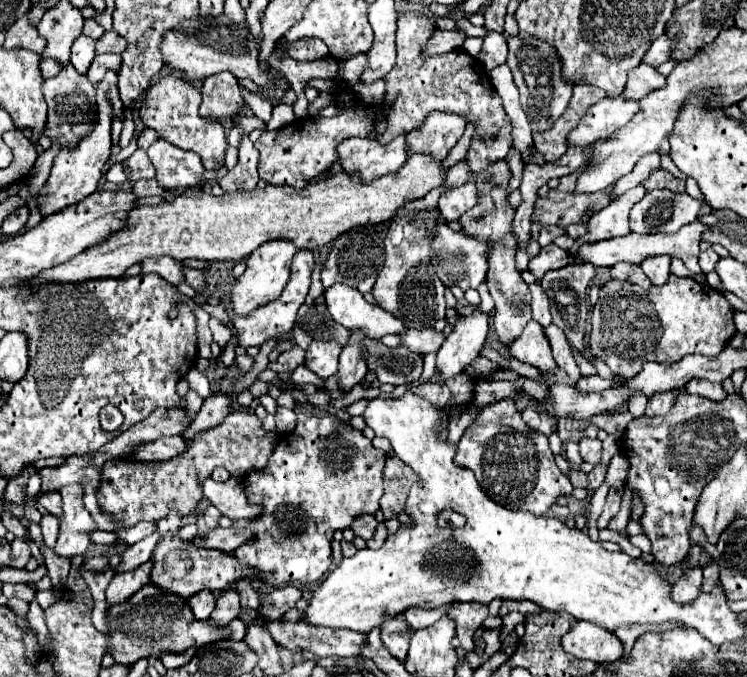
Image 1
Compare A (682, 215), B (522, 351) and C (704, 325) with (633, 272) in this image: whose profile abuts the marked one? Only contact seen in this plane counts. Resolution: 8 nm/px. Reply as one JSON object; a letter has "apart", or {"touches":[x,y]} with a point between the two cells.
{"A":"apart","B":"apart","C":{"touches":[632,283]}}

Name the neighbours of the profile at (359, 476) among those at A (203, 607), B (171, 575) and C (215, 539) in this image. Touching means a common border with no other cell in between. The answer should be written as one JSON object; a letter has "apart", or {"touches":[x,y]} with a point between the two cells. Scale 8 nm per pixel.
{"A":"apart","B":{"touches":[251,566]},"C":{"touches":[245,541]}}

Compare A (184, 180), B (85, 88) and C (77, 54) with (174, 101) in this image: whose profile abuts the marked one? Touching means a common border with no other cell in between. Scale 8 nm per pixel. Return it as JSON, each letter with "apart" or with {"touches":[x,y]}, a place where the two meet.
{"A":{"touches":[185,150]},"B":"apart","C":"apart"}

